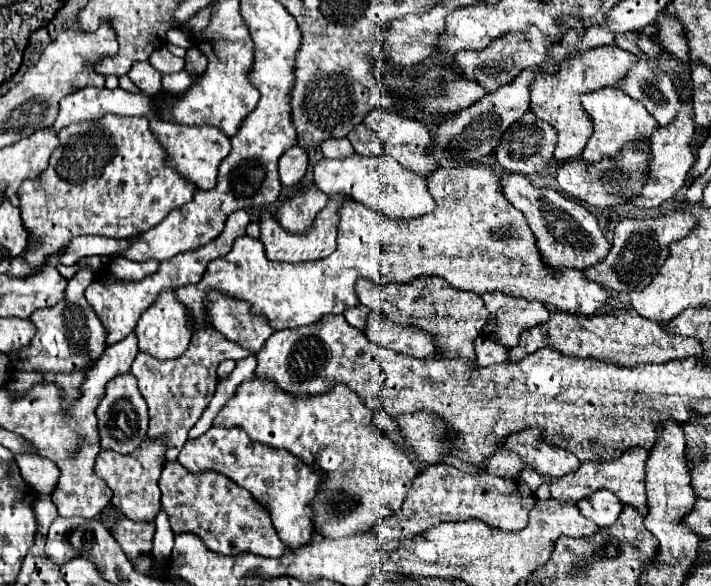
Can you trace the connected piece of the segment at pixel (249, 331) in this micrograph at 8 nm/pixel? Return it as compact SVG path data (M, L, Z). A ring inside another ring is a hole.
M207 292L205 308L209 308L209 324L227 339L257 353L273 333L269 320L257 316L243 300L233 300L223 292ZM263 336L263 338L261 337Z

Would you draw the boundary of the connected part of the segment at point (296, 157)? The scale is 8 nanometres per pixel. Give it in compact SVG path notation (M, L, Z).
M301 146L289 148L281 158L279 158L279 176L283 184L299 184L303 174L307 170L307 152Z

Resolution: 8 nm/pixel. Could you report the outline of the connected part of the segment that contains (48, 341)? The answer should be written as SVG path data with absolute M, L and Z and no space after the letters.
M81 268L67 282L65 300L57 302L53 308L43 308L33 312L31 320L37 328L37 334L29 342L29 348L21 352L11 352L11 364L23 372L71 372L77 368L87 368L105 352L105 328L95 316L93 308L85 302L85 288L95 280L91 268Z

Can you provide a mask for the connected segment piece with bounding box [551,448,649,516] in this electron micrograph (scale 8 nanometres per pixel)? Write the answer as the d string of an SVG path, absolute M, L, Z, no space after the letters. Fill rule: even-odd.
M629 448L623 452L621 458L605 462L605 464L595 464L595 462L583 462L581 468L569 476L563 476L561 480L555 480L551 484L551 494L555 500L561 502L579 502L585 496L591 496L595 490L611 490L621 504L637 508L643 516L649 514L647 510L647 492L645 492L645 464L649 458L649 450L645 448Z

